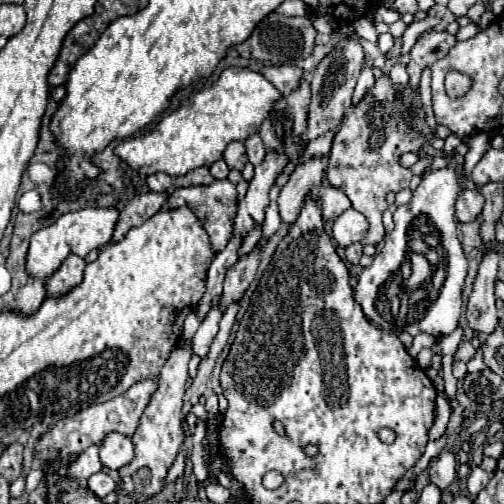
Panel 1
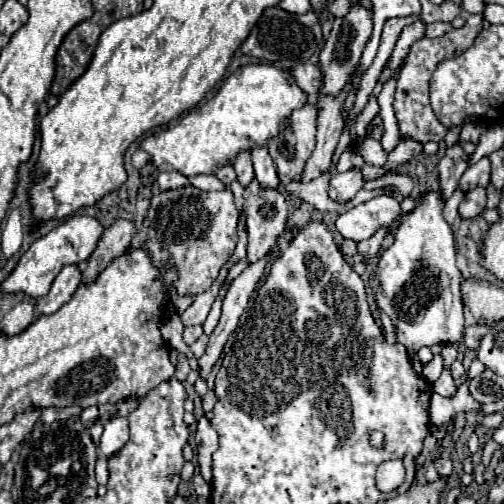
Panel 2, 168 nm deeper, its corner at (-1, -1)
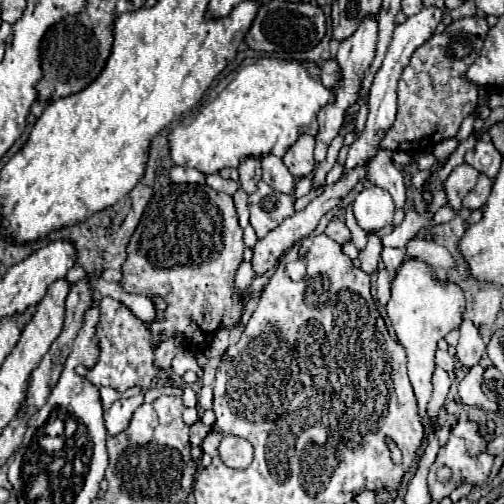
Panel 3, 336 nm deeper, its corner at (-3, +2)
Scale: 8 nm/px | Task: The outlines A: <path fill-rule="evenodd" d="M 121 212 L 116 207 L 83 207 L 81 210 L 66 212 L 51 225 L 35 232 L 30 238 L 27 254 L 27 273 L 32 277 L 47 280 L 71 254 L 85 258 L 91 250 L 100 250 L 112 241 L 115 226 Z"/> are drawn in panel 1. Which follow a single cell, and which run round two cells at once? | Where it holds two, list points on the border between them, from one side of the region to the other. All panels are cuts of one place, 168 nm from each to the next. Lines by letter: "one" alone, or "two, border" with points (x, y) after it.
A: one

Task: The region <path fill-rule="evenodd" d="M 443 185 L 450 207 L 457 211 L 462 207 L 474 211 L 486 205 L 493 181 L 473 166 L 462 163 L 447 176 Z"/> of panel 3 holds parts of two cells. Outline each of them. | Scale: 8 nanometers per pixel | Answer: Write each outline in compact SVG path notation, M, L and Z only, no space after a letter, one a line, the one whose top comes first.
M465 163L454 168L443 183L450 207L457 211L462 208L462 199L475 188L480 174L476 168Z
M481 173L475 188L471 192L468 192L468 195L462 199L462 207L469 211L483 209L486 201L488 201L492 185L493 181Z

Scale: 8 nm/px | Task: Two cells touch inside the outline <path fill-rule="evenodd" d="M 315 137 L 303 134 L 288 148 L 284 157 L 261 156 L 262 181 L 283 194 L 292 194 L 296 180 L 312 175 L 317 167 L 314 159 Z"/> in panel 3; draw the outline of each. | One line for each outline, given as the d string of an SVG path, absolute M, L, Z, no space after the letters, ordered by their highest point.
M303 134L288 148L282 163L288 168L295 180L312 175L317 167L314 159L315 137Z
M271 154L261 156L262 181L283 194L292 194L295 190L295 178L282 163L281 157Z

